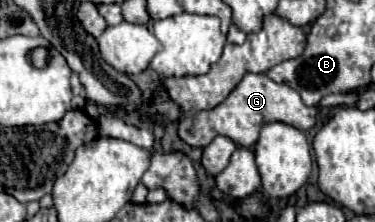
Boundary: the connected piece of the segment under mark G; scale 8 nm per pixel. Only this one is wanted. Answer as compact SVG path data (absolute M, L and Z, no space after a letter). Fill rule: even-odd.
M245 74L239 86L215 108L203 112L189 112L185 118L179 120L179 138L195 148L205 148L215 136L227 136L237 146L251 148L263 124L269 122L285 122L299 130L309 130L315 124L317 108L309 108L303 104L299 92L289 88L287 84L277 84L265 74Z

